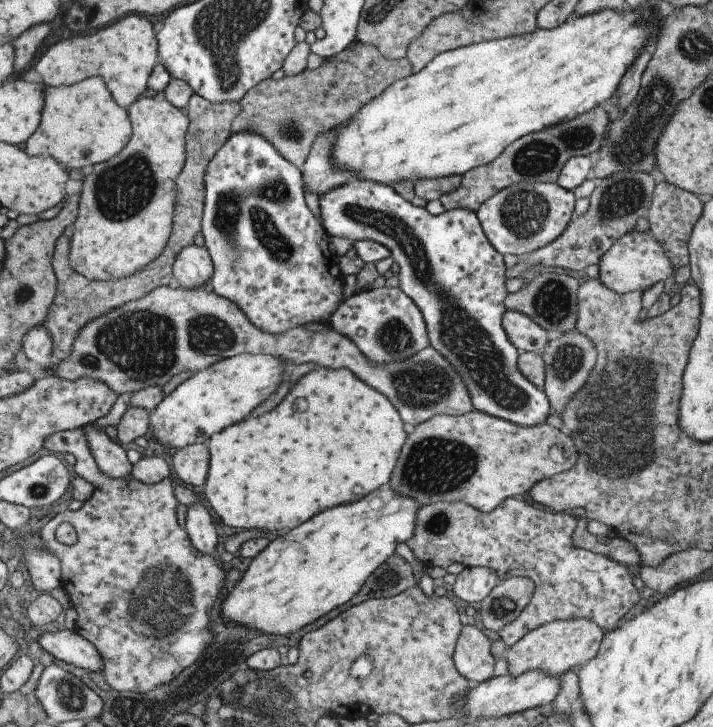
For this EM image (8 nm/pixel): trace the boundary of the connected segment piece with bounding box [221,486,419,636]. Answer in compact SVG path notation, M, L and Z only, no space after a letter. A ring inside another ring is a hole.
M391 486L382 492L373 490L359 500L349 502L349 506L343 504L325 510L325 514L311 518L311 524L305 522L289 530L285 536L279 536L277 540L269 542L267 548L249 562L241 580L229 590L229 594L221 602L221 618L225 622L255 632L280 636L289 635L289 632L297 632L299 628L313 624L319 616L324 616L329 610L345 604L361 588L367 576L395 553L397 544L405 543L413 536L417 510L419 506L413 498L398 496L391 490Z

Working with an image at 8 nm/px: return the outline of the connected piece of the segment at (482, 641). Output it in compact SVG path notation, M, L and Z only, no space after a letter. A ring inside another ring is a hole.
M462 626L452 656L457 673L471 685L492 677L496 660L490 652L490 642L475 626Z

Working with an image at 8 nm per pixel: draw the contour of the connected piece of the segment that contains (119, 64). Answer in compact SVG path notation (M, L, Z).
M129 14L89 31L87 36L69 36L52 44L37 60L32 75L51 87L69 86L89 76L101 76L113 102L126 108L146 89L149 74L158 62L157 56L158 45L152 24L137 14Z

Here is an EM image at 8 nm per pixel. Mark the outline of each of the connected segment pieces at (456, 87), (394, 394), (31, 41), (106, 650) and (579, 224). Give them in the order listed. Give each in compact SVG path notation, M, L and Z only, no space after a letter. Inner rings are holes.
M639 4L635 8L623 7L623 12L615 12L613 8L601 8L599 12L591 12L585 16L572 16L567 18L563 24L557 24L553 28L535 29L533 33L519 34L519 36L503 36L503 38L495 38L495 40L477 42L468 46L459 47L452 51L446 51L435 56L420 72L411 74L409 77L393 82L391 86L385 88L385 92L381 92L381 96L375 96L373 100L369 100L368 104L361 106L357 110L357 114L347 120L345 124L341 124L337 128L337 142L333 142L333 148L329 152L331 162L341 170L349 170L349 172L357 172L353 176L353 180L373 180L377 184L385 184L385 186L393 187L393 184L401 182L401 180L411 180L415 183L417 180L429 178L442 178L443 176L452 176L457 174L463 175L465 172L489 164L495 160L503 150L518 140L521 136L535 133L548 127L553 127L564 121L572 120L583 115L585 110L595 108L595 104L601 104L603 100L609 98L609 94L615 92L619 78L623 76L625 68L629 66L629 62L633 62L633 58L637 54L641 54L639 50L645 46L645 42L653 42L657 40L659 32L661 32L661 22L665 17L661 17L659 6L651 4Z
M172 283L170 285L158 286L147 293L139 300L121 304L115 310L109 310L107 314L101 314L93 318L93 322L87 322L75 336L71 350L71 356L65 360L57 361L57 364L49 370L55 377L64 380L79 380L79 378L89 378L89 380L99 380L105 384L113 394L123 394L123 392L138 392L151 386L163 386L173 376L187 370L187 372L199 372L209 368L211 364L230 358L231 356L251 353L251 354L271 354L279 356L285 360L288 366L307 363L315 366L335 370L345 368L349 370L358 380L365 385L379 392L397 410L401 421L411 424L413 427L421 422L425 422L436 415L462 416L467 412L473 411L473 406L469 402L469 394L463 386L463 380L455 374L453 366L443 360L437 350L431 346L423 348L417 354L397 360L397 362L387 362L387 364L371 364L365 360L365 356L359 352L357 346L337 334L335 330L307 330L305 328L291 328L281 334L267 334L259 332L253 328L243 312L233 305L229 300L215 295L210 290L191 290L185 289Z
M45 22L45 24L37 24L29 30L25 30L19 38L13 40L12 48L14 50L14 68L13 76L21 74L22 70L32 62L32 56L35 49L41 46L44 38L47 38L47 34L50 33L51 24Z
M81 428L49 434L49 436L45 438L45 442L43 442L43 448L49 450L49 452L55 452L55 454L72 454L75 457L75 473L93 486L91 497L86 502L83 502L83 506L81 506L79 510L71 512L66 508L58 506L54 511L55 516L53 516L49 522L46 522L41 530L39 530L39 538L41 538L41 546L39 546L39 548L41 548L43 552L51 552L53 556L57 556L60 570L60 586L68 594L69 606L75 610L77 615L73 630L84 640L87 640L87 642L97 648L97 653L101 656L101 662L103 662L101 675L103 675L103 680L112 690L147 694L147 692L153 692L153 688L161 686L161 684L173 682L185 668L194 664L195 660L197 660L197 656L199 656L199 654L203 652L203 648L207 646L207 642L211 642L211 634L207 632L207 630L210 630L210 627L207 624L207 622L211 620L209 619L209 613L213 608L213 603L216 600L217 594L221 591L225 582L225 574L215 560L213 560L213 556L199 554L193 547L193 544L189 541L185 530L179 527L176 518L177 512L175 512L175 506L178 502L175 500L175 496L173 496L173 488L175 488L173 487L173 480L171 480L168 475L159 483L150 482L148 484L143 484L143 482L131 478L130 472L125 478L109 478L109 476L101 474L91 457L89 446L87 446L87 440L85 440L85 432L83 432ZM61 523L68 523L71 525L77 534L77 540L75 540L75 544L72 546L60 544L55 539L55 528Z
M633 171L617 172L595 180L595 183L585 214L575 216L573 220L570 220L565 226L565 231L557 236L556 240L549 242L536 252L531 252L523 264L515 264L513 268L506 269L506 278L513 279L525 267L529 268L535 264L541 264L544 267L557 266L573 271L583 270L590 264L597 265L601 256L611 248L613 242L634 228L636 220L645 217L648 213L655 187L655 180L651 174Z

